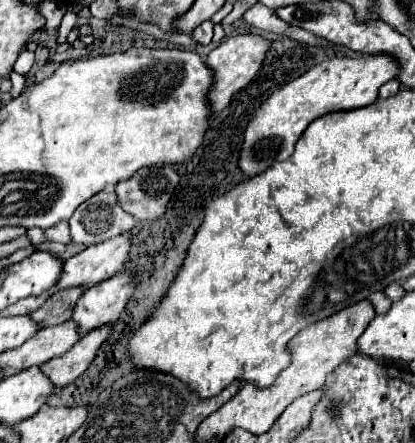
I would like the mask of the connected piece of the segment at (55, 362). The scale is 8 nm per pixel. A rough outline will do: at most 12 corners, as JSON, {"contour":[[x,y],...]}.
{"contour":[[111,325],[89,331],[65,355],[43,363],[55,389],[73,383],[95,359]]}

